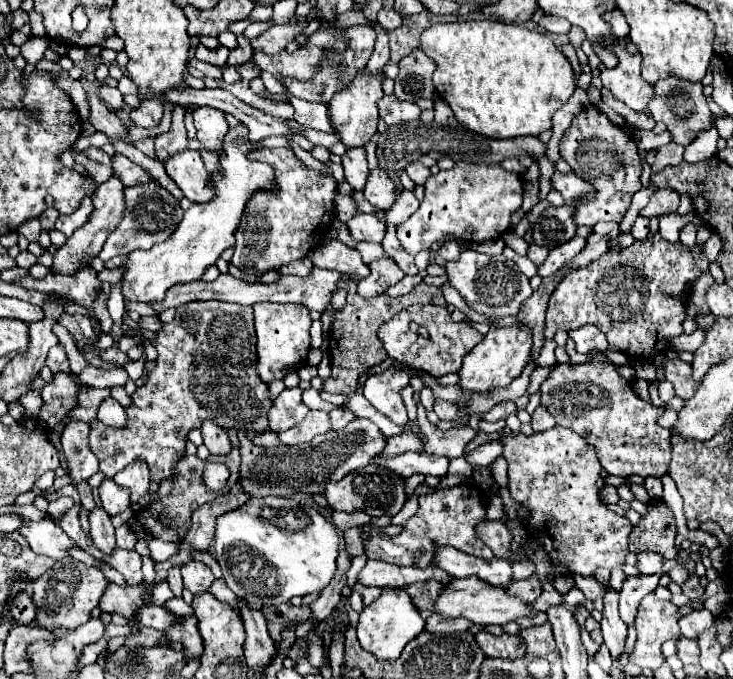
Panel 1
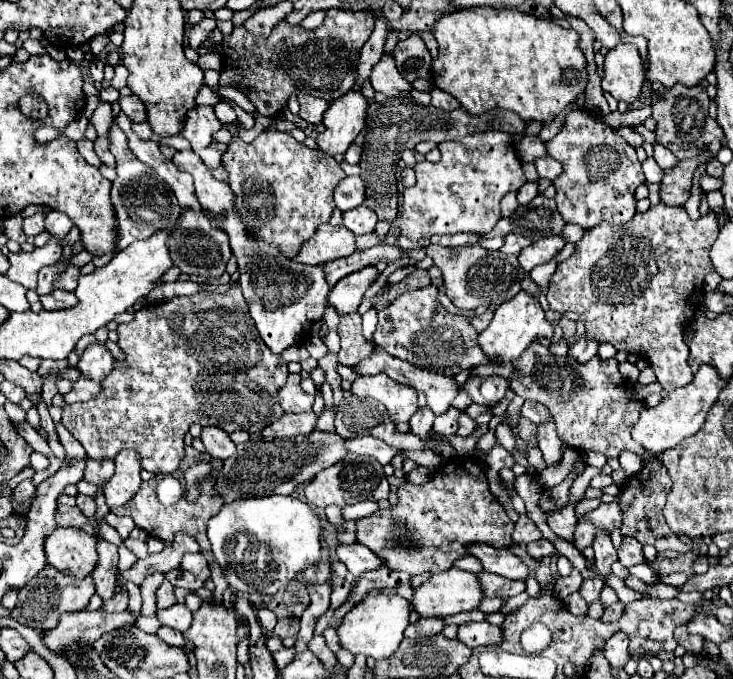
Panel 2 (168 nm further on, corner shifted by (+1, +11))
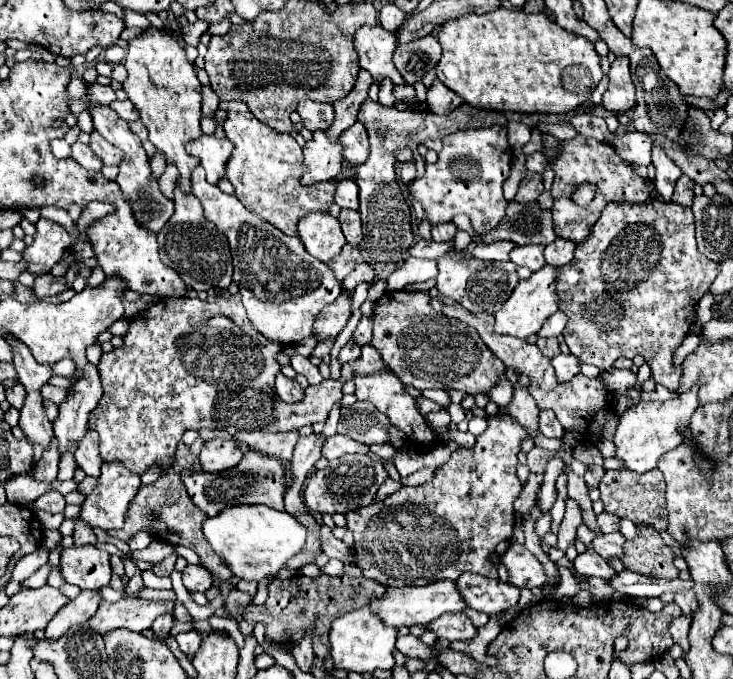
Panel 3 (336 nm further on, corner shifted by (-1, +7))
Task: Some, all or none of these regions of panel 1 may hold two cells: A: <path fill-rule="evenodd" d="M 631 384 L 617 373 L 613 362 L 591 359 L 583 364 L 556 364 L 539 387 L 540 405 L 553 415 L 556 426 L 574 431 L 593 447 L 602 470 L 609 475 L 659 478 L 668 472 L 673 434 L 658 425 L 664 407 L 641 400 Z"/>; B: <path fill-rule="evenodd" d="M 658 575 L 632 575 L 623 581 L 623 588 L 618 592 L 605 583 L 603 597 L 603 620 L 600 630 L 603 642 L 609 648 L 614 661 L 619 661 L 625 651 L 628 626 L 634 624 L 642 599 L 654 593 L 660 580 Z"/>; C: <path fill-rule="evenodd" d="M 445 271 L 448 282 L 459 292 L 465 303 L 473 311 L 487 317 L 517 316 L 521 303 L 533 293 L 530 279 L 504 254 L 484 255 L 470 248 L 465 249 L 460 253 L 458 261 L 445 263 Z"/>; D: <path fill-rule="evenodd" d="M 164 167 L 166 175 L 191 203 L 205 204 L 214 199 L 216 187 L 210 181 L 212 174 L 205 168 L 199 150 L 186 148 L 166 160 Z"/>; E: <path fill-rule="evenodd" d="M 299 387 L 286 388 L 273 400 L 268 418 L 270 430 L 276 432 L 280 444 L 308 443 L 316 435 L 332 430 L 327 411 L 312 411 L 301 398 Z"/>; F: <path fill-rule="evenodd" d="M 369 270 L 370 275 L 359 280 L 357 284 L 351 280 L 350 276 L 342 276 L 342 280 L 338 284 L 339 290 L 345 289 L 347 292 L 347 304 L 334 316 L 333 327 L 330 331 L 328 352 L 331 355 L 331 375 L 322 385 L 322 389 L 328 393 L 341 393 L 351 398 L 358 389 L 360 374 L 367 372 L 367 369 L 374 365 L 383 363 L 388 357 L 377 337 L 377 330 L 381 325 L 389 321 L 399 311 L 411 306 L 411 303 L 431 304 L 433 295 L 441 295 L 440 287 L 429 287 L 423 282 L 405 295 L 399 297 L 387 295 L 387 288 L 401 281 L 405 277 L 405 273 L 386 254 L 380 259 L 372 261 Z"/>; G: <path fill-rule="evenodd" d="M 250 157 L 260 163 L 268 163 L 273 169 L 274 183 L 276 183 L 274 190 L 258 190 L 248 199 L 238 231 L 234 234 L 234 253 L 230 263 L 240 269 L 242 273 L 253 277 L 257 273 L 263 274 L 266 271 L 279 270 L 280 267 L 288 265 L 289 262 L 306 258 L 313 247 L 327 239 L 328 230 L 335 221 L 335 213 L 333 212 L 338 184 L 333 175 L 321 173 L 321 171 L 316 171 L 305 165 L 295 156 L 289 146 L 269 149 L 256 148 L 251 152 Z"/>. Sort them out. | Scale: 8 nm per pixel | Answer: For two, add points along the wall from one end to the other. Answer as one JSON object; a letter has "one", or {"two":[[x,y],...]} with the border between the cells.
{"A":"one","B":{"two":[[619,592],[617,610],[621,620],[627,626]]},"C":"one","D":"one","E":{"two":[[309,409],[298,422],[289,428],[276,432]]},"F":{"two":[[357,284],[356,290],[364,298],[373,297],[382,292],[385,293]]},"G":"one"}

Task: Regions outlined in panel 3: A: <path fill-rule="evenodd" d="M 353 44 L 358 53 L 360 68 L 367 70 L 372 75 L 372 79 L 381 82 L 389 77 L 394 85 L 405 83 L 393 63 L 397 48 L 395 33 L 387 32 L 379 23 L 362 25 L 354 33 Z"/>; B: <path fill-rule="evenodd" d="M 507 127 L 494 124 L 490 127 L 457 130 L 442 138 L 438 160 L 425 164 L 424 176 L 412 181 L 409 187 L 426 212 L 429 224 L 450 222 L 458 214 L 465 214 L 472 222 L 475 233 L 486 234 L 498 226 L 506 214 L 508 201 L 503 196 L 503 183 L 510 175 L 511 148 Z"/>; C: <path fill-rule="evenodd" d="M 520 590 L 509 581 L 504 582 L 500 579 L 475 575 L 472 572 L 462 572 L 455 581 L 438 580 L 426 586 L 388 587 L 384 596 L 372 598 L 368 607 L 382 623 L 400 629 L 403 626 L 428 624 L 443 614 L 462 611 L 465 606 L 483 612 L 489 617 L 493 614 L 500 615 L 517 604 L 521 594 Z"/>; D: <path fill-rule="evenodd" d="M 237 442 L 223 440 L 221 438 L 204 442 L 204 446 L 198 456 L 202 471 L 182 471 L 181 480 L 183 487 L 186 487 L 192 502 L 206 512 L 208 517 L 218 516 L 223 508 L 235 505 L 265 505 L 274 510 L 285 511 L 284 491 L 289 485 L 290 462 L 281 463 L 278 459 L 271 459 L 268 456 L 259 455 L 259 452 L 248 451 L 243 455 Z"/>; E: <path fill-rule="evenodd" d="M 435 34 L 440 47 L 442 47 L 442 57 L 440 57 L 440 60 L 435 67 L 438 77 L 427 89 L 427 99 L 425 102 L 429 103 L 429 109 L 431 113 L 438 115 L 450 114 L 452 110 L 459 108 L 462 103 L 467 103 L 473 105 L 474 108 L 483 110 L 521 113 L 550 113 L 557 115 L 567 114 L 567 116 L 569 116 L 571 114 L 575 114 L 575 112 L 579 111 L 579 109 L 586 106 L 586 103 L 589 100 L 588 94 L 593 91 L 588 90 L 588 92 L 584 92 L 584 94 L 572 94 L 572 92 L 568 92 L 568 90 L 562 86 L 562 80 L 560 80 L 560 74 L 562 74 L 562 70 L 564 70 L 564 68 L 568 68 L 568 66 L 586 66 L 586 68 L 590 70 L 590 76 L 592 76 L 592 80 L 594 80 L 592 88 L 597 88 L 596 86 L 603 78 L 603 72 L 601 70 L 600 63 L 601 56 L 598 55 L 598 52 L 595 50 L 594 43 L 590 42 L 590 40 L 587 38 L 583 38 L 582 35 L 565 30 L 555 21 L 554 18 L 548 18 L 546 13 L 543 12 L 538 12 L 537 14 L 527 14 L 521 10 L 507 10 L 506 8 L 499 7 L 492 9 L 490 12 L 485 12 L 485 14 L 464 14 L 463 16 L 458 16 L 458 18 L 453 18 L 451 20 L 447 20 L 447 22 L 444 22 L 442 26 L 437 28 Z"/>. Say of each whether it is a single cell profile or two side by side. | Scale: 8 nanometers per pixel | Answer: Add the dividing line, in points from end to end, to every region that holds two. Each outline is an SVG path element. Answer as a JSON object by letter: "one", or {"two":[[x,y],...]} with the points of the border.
{"A":"one","B":"one","C":{"two":[[455,581],[454,586],[465,605]]},"D":{"two":[[243,455],[239,462],[229,470],[219,472],[202,471]]},"E":{"two":[[437,78],[451,89],[464,102]]}}

